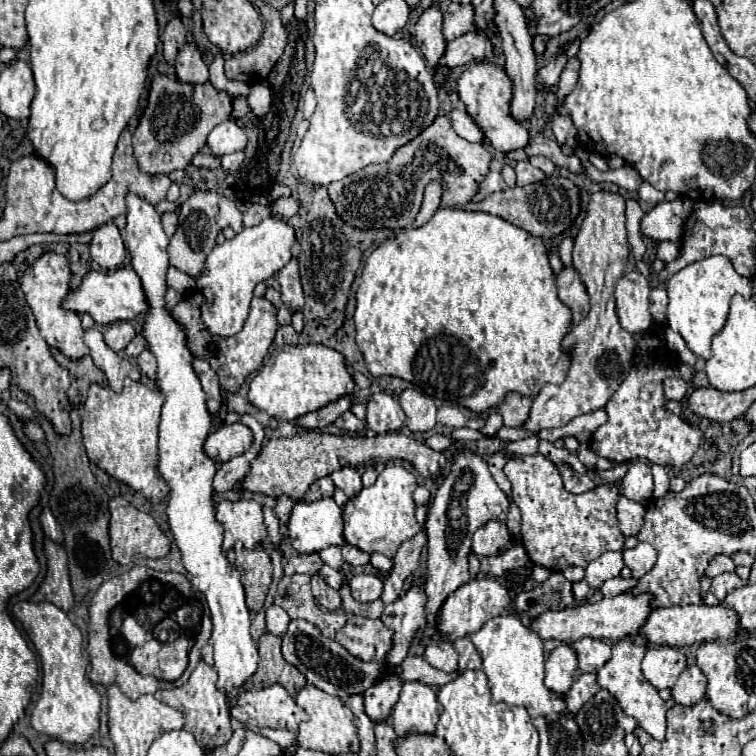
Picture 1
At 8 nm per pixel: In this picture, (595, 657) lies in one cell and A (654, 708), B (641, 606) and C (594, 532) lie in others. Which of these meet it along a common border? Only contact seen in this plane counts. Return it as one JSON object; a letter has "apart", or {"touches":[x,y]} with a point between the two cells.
{"A":{"touches":[607,659]},"B":{"touches":[591,638]},"C":"apart"}

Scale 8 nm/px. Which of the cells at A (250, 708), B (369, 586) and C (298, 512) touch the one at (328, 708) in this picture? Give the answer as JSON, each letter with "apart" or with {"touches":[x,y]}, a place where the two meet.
{"A":{"touches":[303,710]},"B":"apart","C":"apart"}

